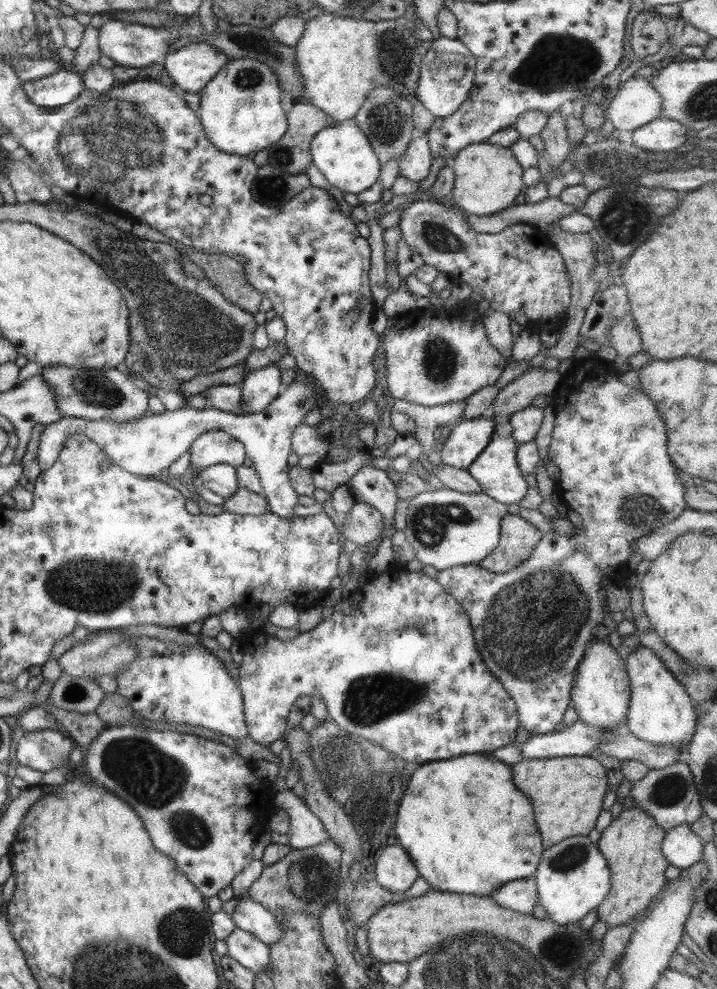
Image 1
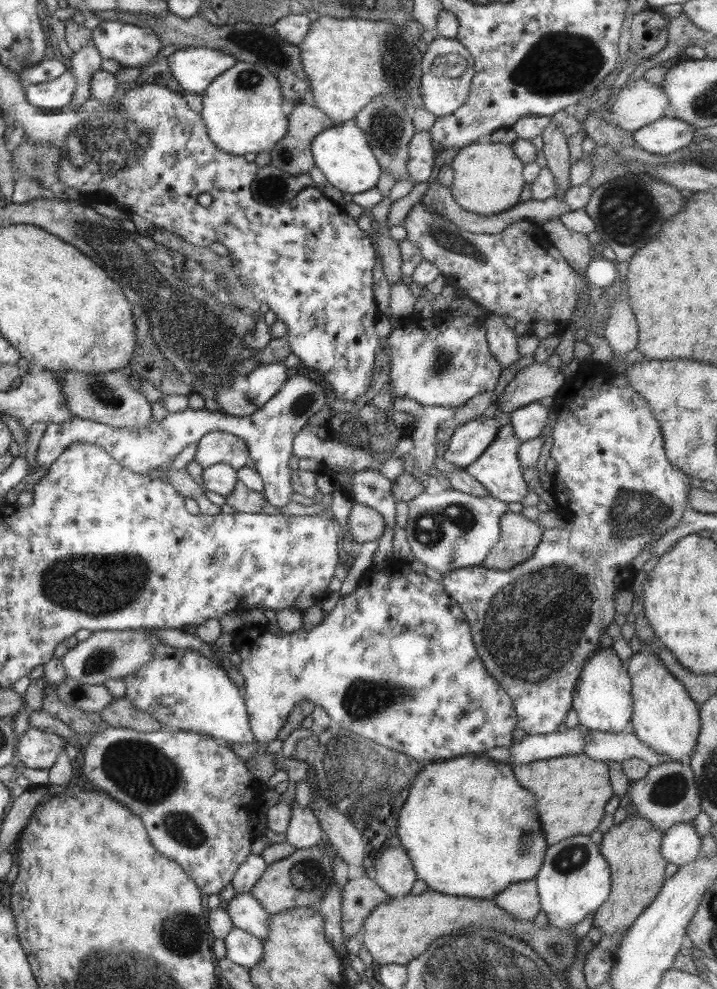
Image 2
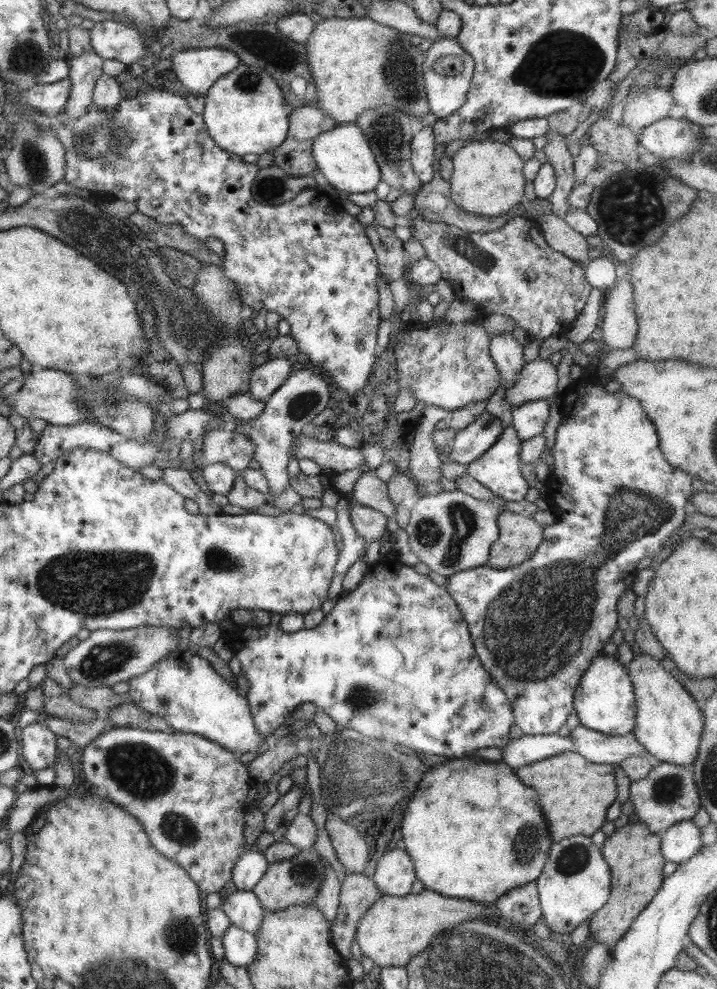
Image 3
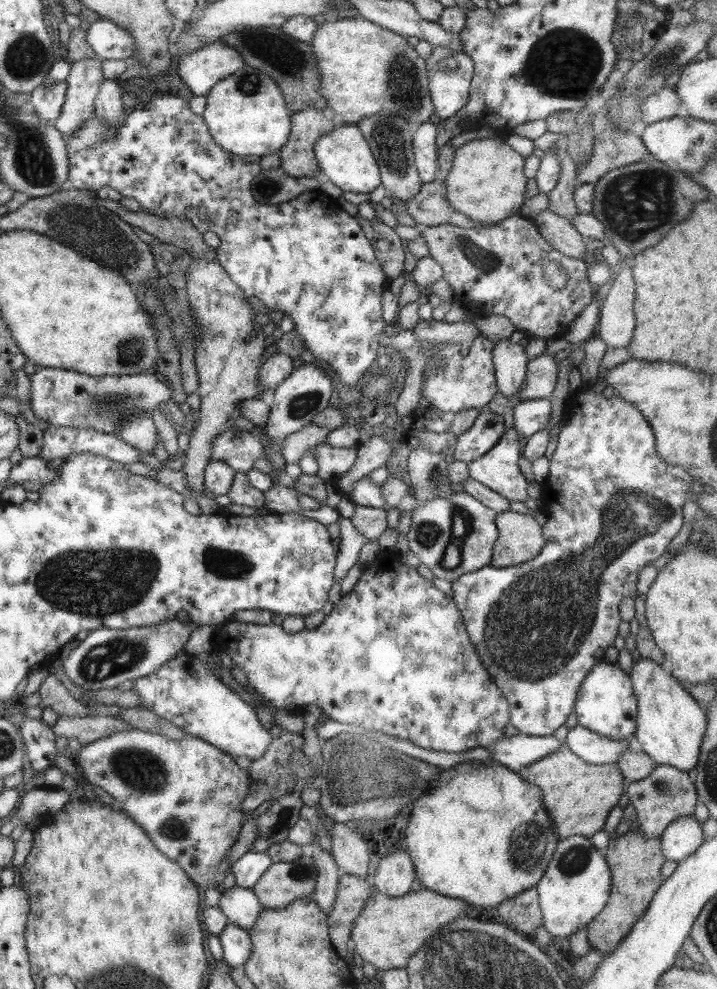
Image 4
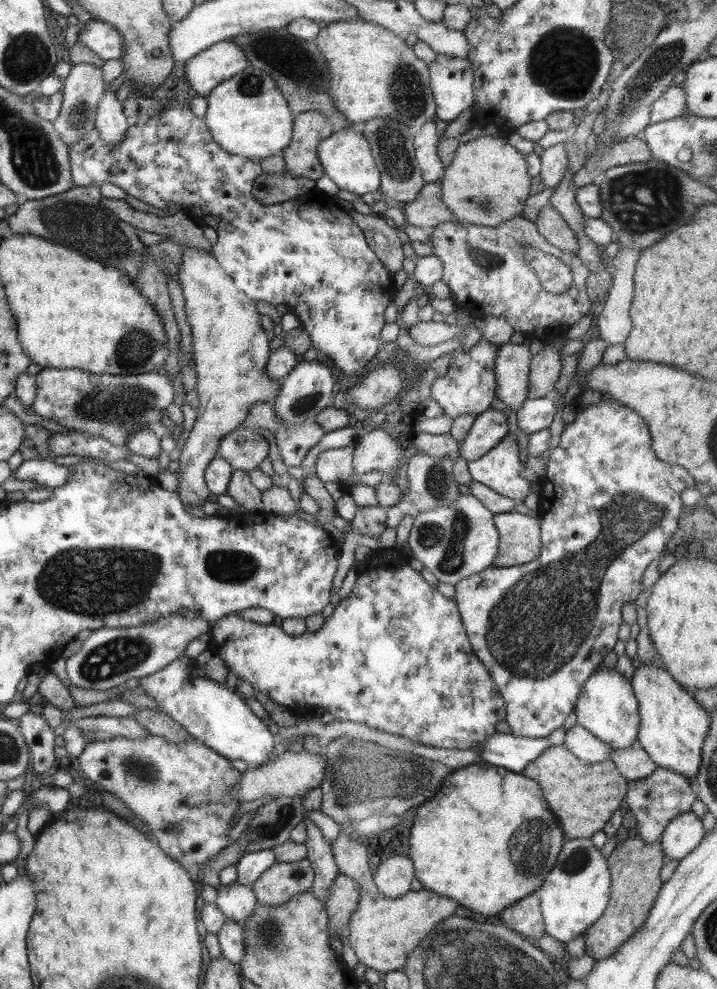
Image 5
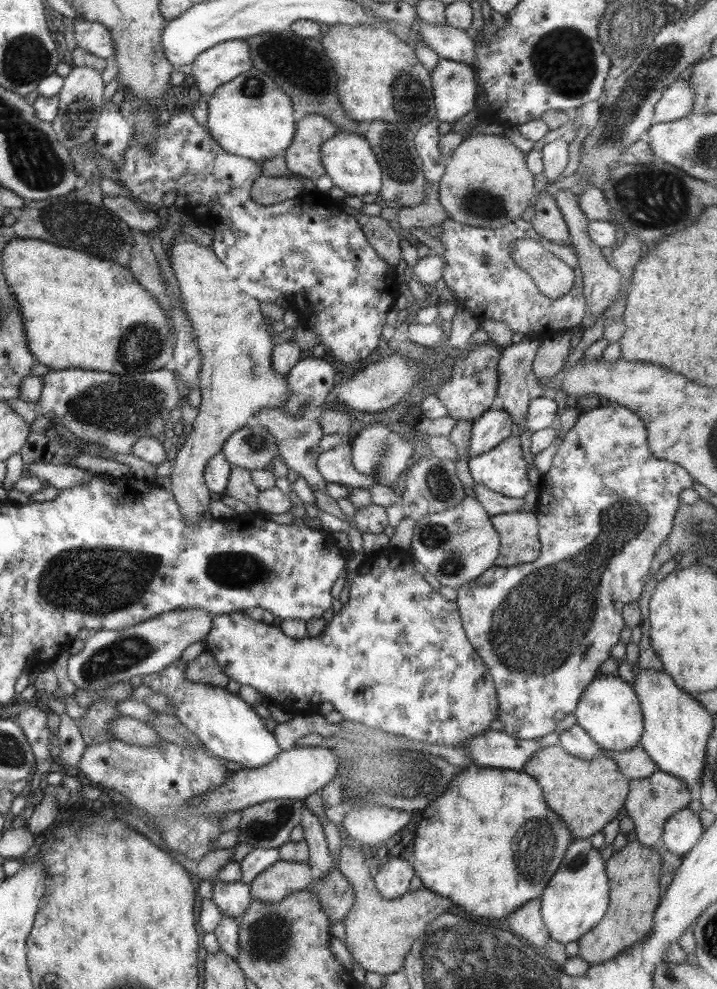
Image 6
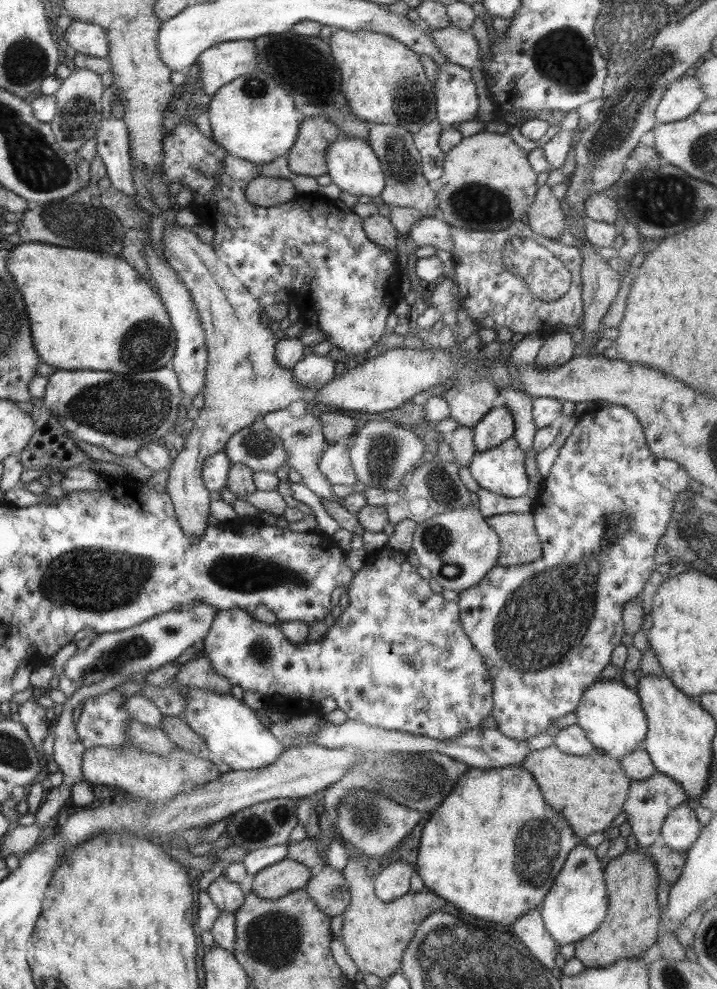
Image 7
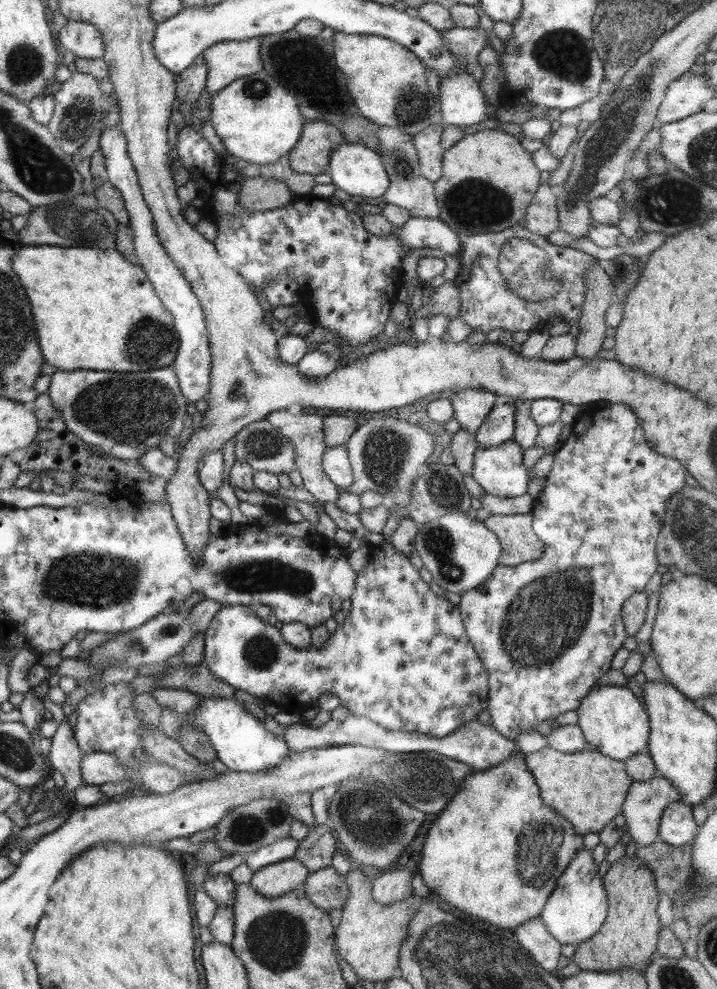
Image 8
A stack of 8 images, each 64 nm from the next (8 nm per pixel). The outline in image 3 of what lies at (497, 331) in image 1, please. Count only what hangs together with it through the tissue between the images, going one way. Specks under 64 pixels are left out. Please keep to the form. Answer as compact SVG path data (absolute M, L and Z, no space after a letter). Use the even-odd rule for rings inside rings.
M502 332L490 338L489 351L504 388L514 386L525 366L523 345L512 336L512 333Z

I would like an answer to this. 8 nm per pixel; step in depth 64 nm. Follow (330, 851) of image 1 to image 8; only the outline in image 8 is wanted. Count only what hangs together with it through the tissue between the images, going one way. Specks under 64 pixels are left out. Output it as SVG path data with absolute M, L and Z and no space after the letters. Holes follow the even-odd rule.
M287 859L257 870L251 878L251 885L265 897L279 897L296 888L303 888L309 873L302 862Z

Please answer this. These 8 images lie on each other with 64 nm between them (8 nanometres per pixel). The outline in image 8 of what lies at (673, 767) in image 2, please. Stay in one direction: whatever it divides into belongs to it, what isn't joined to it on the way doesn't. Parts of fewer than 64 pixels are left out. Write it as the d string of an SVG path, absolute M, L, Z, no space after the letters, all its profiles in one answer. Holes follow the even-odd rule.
M657 776L647 782L634 781L622 807L631 840L638 847L653 844L666 807L679 800L676 788L666 778Z

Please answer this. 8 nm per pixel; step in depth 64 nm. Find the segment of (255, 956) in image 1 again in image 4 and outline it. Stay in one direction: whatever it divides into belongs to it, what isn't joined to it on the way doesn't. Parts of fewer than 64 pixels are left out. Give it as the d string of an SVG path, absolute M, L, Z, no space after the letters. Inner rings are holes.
M228 923L219 938L223 948L223 959L229 966L244 966L252 953L252 938L248 931L238 925Z

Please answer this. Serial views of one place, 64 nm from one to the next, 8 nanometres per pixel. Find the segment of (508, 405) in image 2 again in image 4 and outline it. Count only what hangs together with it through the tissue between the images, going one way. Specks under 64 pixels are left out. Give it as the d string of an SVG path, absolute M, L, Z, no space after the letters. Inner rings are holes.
M542 353L529 360L525 384L520 386L520 392L512 396L513 402L526 399L548 399L557 385L559 365L554 354Z

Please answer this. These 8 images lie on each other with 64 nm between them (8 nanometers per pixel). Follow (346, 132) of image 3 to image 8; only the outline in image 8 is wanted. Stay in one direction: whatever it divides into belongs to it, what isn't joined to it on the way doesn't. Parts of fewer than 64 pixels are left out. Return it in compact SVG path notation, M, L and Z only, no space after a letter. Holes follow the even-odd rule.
M345 141L336 146L330 154L328 171L335 186L364 200L383 196L390 186L380 154L360 142Z

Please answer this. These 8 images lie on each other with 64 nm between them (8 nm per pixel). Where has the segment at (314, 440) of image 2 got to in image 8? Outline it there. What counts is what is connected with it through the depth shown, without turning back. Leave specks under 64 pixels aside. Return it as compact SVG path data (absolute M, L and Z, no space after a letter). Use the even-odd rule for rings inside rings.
M346 443L327 449L322 460L322 470L340 488L348 488L354 482Z

